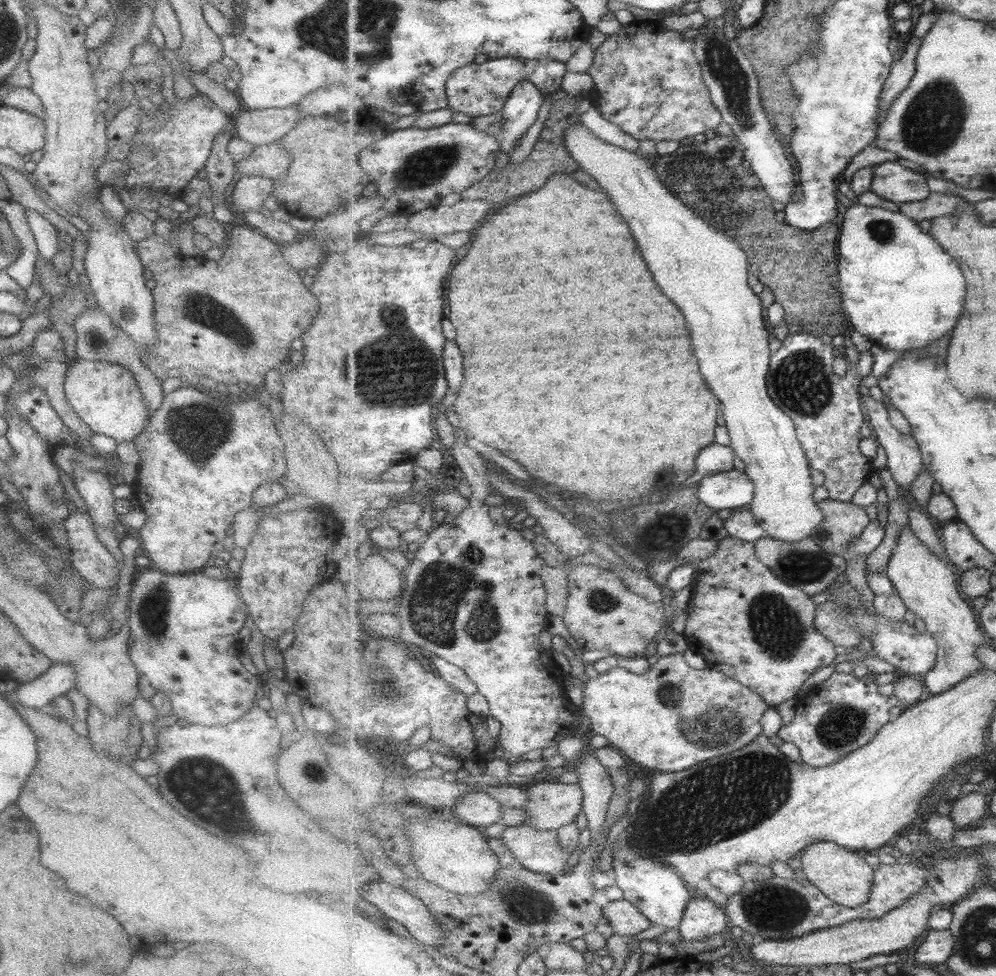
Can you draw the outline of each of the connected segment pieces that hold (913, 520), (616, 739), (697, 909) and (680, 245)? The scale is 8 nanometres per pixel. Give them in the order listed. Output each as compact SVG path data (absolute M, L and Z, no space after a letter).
M909 505L909 526L913 533L931 552L937 556L940 560L944 561L947 566L949 566L949 570L955 574L955 578L957 578L957 584L960 583L961 572L956 568L955 564L953 564L946 554L945 548L939 544L939 539L935 535L934 528L930 523L928 517L925 517L924 514L921 514L920 511L914 510Z
M683 653L661 657L651 670L637 675L621 667L609 670L583 686L582 712L591 733L607 739L617 750L642 768L675 773L697 762L742 750L763 733L762 718L772 706L761 695L711 667L697 670L689 666Z
M705 897L701 900L692 899L683 916L683 922L679 926L681 934L679 943L699 940L711 934L727 933L729 925L729 918L725 910L715 902Z
M583 123L569 126L565 144L575 161L601 185L603 192L617 204L623 218L627 218L639 248L655 274L655 280L687 316L687 326L691 326L691 338L695 342L695 354L699 354L703 376L707 378L711 390L715 390L715 396L723 402L722 412L731 435L731 446L736 456L745 462L745 472L755 484L755 498L751 501L750 511L768 536L785 542L799 542L811 537L814 530L825 522L825 513L813 500L815 486L811 478L811 465L798 438L794 418L771 398L768 391L771 334L763 317L765 308L761 298L749 286L751 262L747 260L747 249L730 235L723 234L699 218L695 211L673 195L659 178L653 164L649 164L651 158L643 159L637 156L637 152L604 142Z

